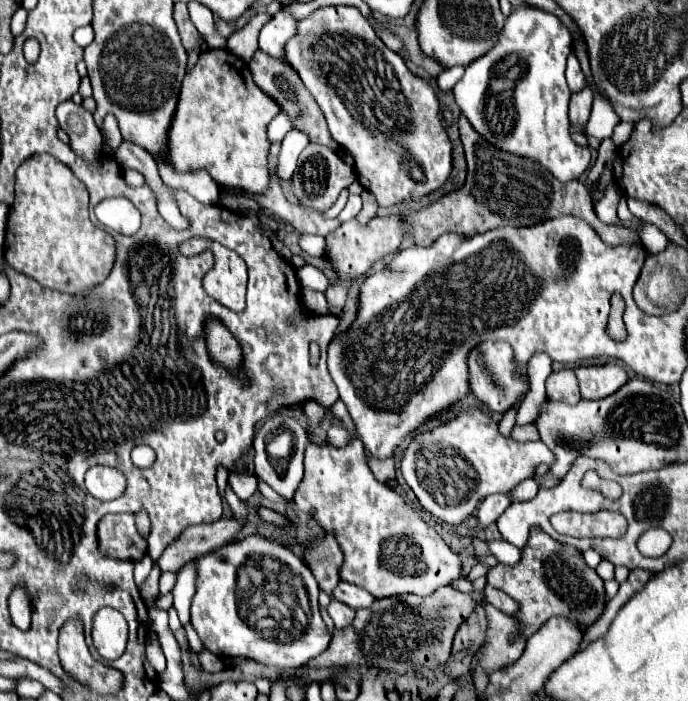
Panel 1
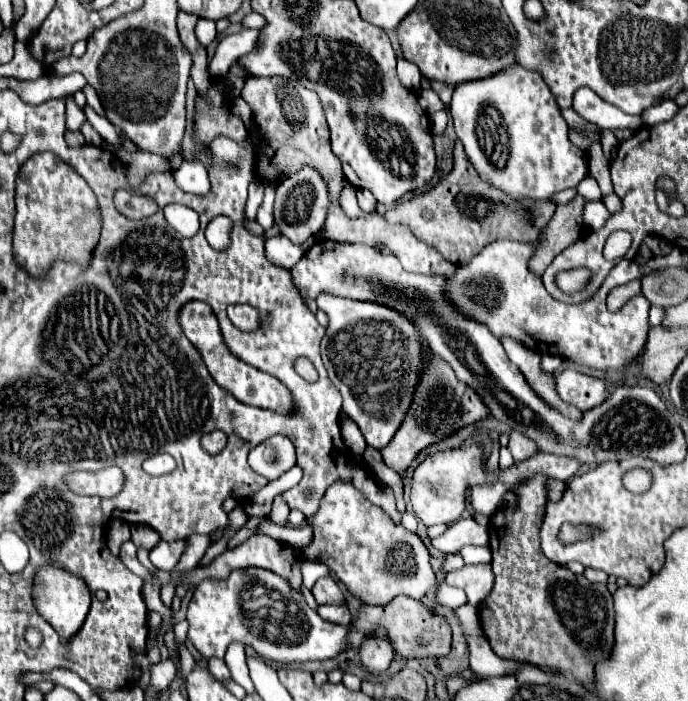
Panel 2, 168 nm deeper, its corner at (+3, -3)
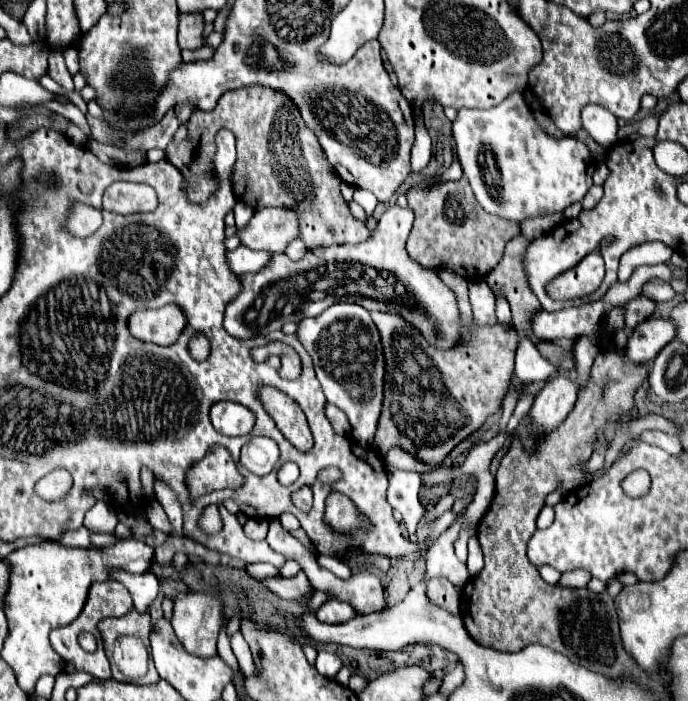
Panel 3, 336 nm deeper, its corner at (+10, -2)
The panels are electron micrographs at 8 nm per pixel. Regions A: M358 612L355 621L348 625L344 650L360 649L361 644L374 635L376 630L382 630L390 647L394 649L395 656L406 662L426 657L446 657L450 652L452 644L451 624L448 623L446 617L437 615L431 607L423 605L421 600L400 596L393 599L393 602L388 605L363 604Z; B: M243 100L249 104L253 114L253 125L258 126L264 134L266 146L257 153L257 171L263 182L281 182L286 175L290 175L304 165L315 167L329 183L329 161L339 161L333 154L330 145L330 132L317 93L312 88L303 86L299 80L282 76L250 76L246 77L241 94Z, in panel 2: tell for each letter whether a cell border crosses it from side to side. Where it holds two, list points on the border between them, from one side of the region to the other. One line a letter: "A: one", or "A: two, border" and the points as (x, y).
A: one
B: one

